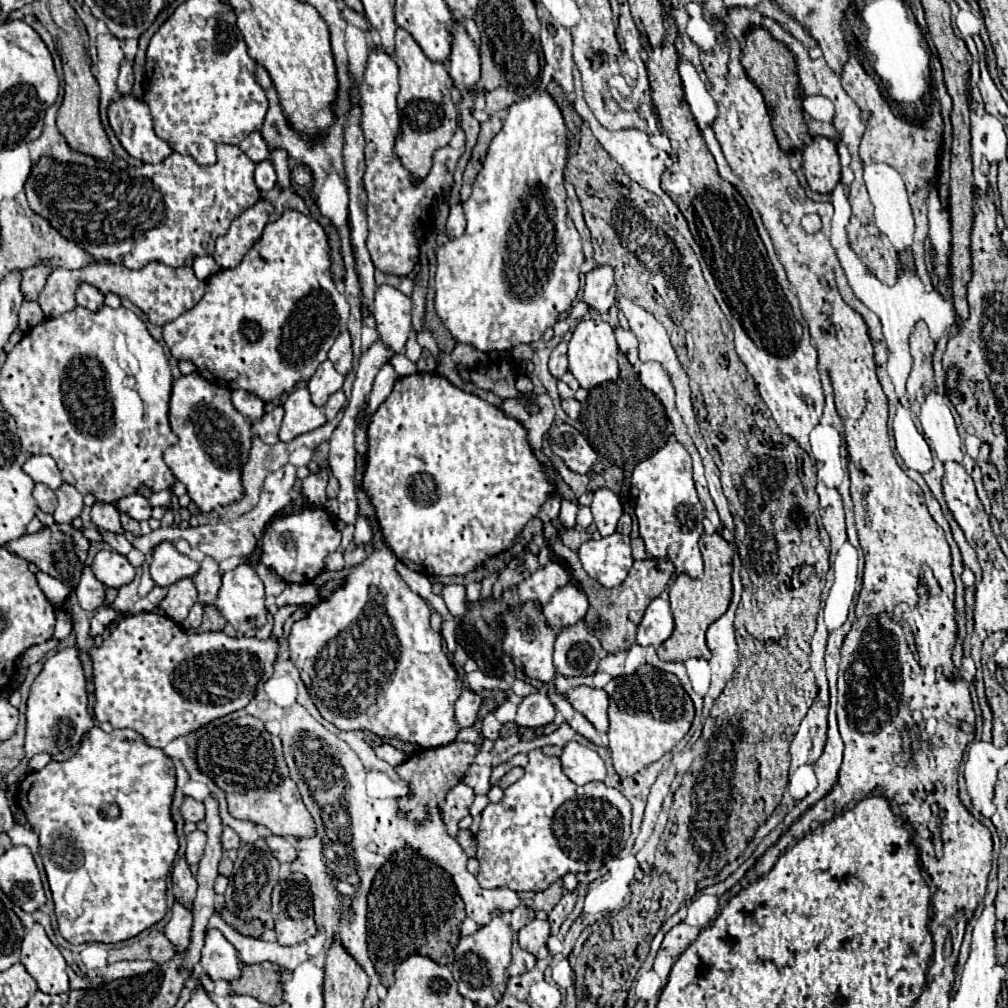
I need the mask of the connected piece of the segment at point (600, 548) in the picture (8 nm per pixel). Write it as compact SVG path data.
M611 534L607 538L589 540L581 544L579 558L585 572L605 588L619 586L633 564L631 540L625 534Z

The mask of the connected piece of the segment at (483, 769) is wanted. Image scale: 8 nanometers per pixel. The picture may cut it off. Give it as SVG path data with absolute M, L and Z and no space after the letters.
M473 764L473 766L467 770L463 782L465 782L467 786L471 786L471 788L475 790L475 794L487 794L489 788L491 788L489 778L491 778L491 766Z

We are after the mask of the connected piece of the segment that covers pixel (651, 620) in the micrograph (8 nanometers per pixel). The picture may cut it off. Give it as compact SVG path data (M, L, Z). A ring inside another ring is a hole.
M655 598L643 614L637 632L637 644L641 646L659 646L663 644L673 632L673 614L669 608L669 600Z

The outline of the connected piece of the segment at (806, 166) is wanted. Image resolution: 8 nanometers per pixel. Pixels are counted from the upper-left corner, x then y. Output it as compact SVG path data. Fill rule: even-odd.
M815 136L811 144L803 148L803 170L813 192L829 194L837 186L841 174L835 142L825 136Z

